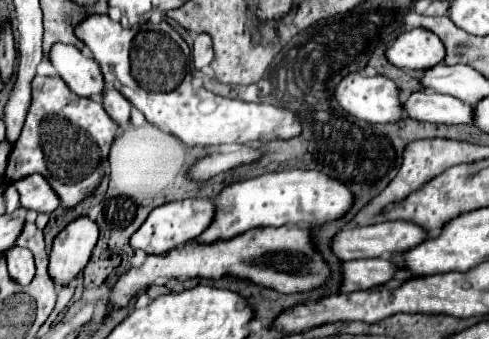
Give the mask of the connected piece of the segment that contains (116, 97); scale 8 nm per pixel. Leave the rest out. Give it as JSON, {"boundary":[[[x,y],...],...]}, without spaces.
{"boundary":[[[105,88],[101,94],[101,104],[105,108],[105,112],[117,122],[117,124],[127,124],[129,122],[129,112],[131,112],[131,104],[127,102],[127,98],[123,98],[123,94],[119,94],[115,88]]]}

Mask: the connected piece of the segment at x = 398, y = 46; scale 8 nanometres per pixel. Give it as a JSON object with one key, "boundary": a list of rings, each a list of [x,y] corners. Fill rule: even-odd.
{"boundary":[[[411,30],[397,38],[397,42],[387,50],[387,60],[397,68],[409,68],[415,72],[425,72],[445,58],[443,42],[427,30]]]}

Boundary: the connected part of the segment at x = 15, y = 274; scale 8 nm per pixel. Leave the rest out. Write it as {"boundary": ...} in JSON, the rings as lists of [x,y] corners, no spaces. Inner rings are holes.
{"boundary":[[[11,248],[7,250],[7,266],[13,280],[27,286],[35,276],[33,254],[27,248]]]}

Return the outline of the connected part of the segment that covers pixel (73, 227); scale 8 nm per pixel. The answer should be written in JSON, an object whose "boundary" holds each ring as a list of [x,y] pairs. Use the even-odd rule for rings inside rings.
{"boundary":[[[81,216],[77,220],[73,220],[63,232],[57,234],[57,238],[53,242],[53,254],[49,258],[49,276],[53,278],[55,286],[67,286],[87,266],[91,250],[95,248],[97,236],[99,236],[97,226],[87,216]]]}

